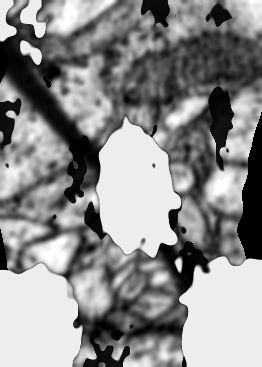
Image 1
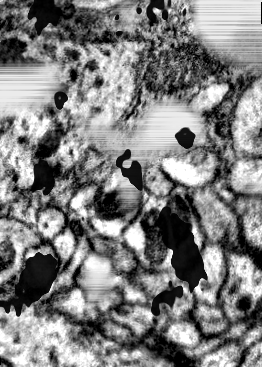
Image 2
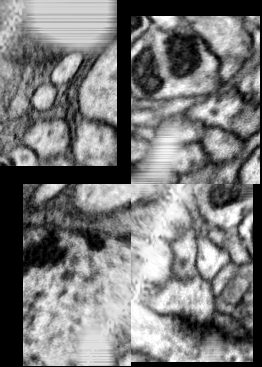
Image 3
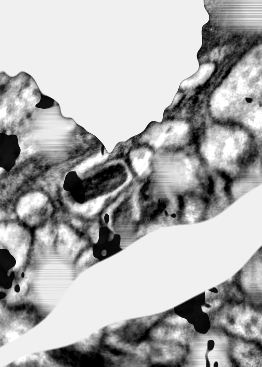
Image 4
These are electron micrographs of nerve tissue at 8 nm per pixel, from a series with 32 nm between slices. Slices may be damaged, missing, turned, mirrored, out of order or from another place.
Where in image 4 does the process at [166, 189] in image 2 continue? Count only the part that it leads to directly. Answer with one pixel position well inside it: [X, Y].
[142, 159]

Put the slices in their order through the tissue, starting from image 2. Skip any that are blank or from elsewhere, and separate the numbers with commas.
2, 1, 3, 4

